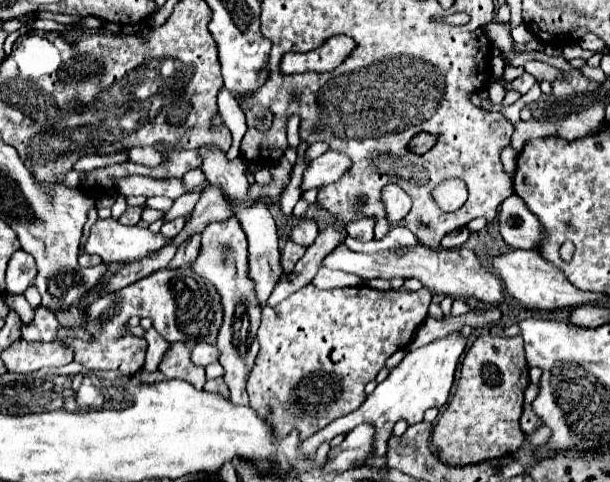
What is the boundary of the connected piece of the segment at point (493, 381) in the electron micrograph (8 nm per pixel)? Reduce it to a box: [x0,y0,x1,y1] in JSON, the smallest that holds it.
[432,337,528,465]

